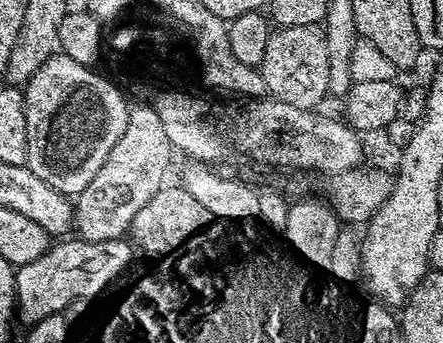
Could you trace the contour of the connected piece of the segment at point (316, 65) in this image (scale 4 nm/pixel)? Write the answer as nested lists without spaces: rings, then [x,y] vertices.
[[[322,24],[275,27],[268,38],[268,47],[264,49],[260,65],[262,87],[279,104],[314,110],[322,99],[327,99],[330,91],[329,65],[326,30]]]

